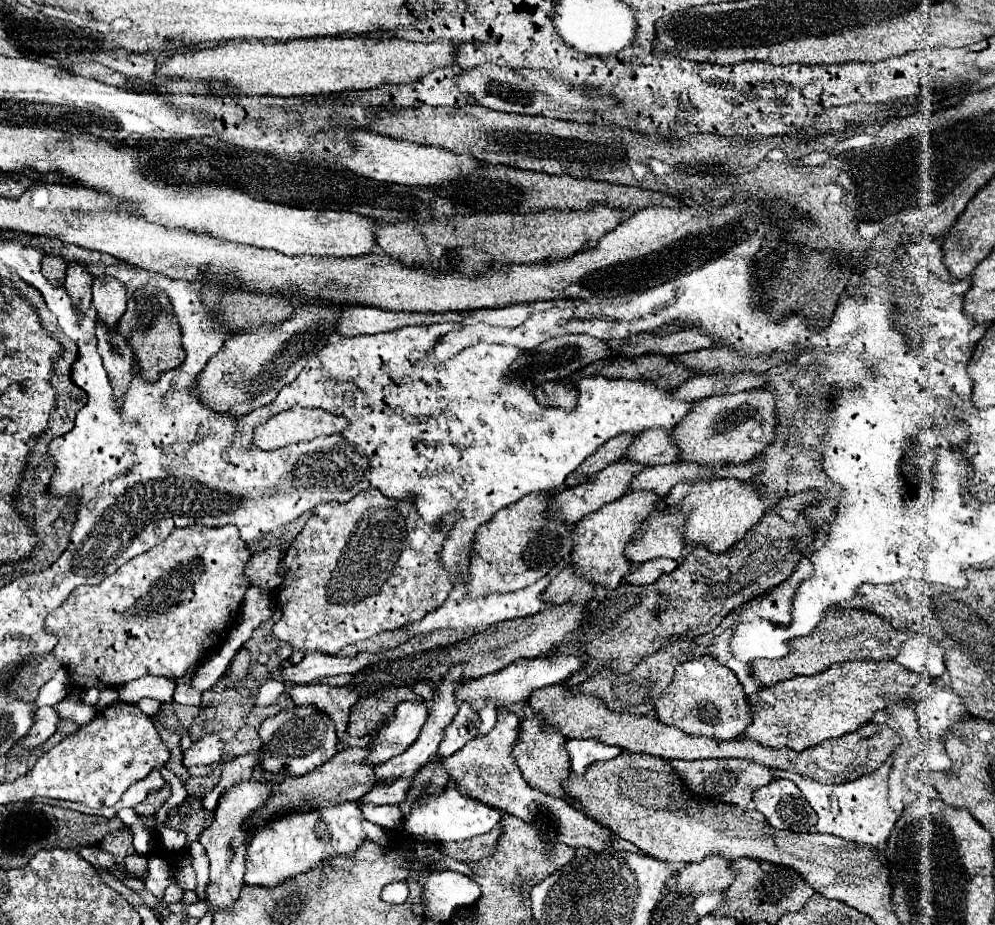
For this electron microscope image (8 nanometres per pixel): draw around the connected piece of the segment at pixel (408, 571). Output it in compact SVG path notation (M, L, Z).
M366 489L366 491L358 493L356 497L352 497L346 503L320 503L320 505L316 505L314 507L314 515L308 519L308 523L304 525L304 529L298 533L298 537L294 539L294 543L286 551L286 559L282 561L282 567L286 567L286 579L282 579L282 583L276 587L276 607L282 611L282 619L274 623L272 631L274 631L274 635L280 641L286 641L286 643L290 643L294 647L294 653L290 655L290 663L298 665L304 659L306 651L320 651L320 653L326 653L326 655L336 655L346 645L352 645L352 643L370 639L374 635L380 635L382 631L394 631L394 629L412 625L414 621L420 621L428 613L436 611L444 603L444 599L448 597L450 589L456 583L456 577L448 575L440 567L440 563L438 563L442 541L446 539L446 533L448 533L448 529L450 529L450 525L452 525L454 519L456 519L454 515L448 515L448 517L444 517L444 523L442 525L438 525L438 527L430 527L428 525L426 527L426 523L420 519L420 515L412 507L412 503L388 499L378 489Z

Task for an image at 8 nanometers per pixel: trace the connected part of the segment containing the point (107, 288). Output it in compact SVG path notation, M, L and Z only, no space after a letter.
M98 277L92 285L92 305L96 319L102 319L106 327L116 327L122 311L126 311L126 289L114 277Z

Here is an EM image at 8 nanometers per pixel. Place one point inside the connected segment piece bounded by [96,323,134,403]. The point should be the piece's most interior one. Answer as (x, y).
(118, 359)

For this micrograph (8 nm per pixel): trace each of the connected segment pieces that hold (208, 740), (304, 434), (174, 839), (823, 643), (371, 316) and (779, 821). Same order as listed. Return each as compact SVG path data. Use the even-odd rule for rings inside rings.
M206 735L204 739L192 743L188 751L184 751L182 765L184 767L196 767L196 765L212 765L222 759L224 743L218 739L218 735Z
M288 409L254 429L254 445L260 449L278 449L298 441L310 441L320 435L344 431L346 419L322 409Z
M160 829L160 841L168 851L180 851L186 843L186 835L180 831L172 831L172 829Z
M878 619L876 629L862 629L856 627L852 631L838 631L838 629L820 629L820 635L806 635L798 637L790 643L790 655L782 659L758 659L752 667L752 679L762 687L774 685L784 679L792 679L796 675L814 675L826 671L834 663L844 663L844 661L882 661L882 659L894 659L898 655L900 643L906 641L906 633L900 635L888 621Z
M350 305L342 311L342 319L338 319L338 331L342 337L356 337L364 333L384 333L394 331L406 325L430 325L430 323L446 323L446 321L462 321L464 315L450 313L396 313L382 311L376 307L360 307Z
M774 779L754 791L754 809L760 811L774 829L814 831L816 813L800 793L800 789L786 779Z

